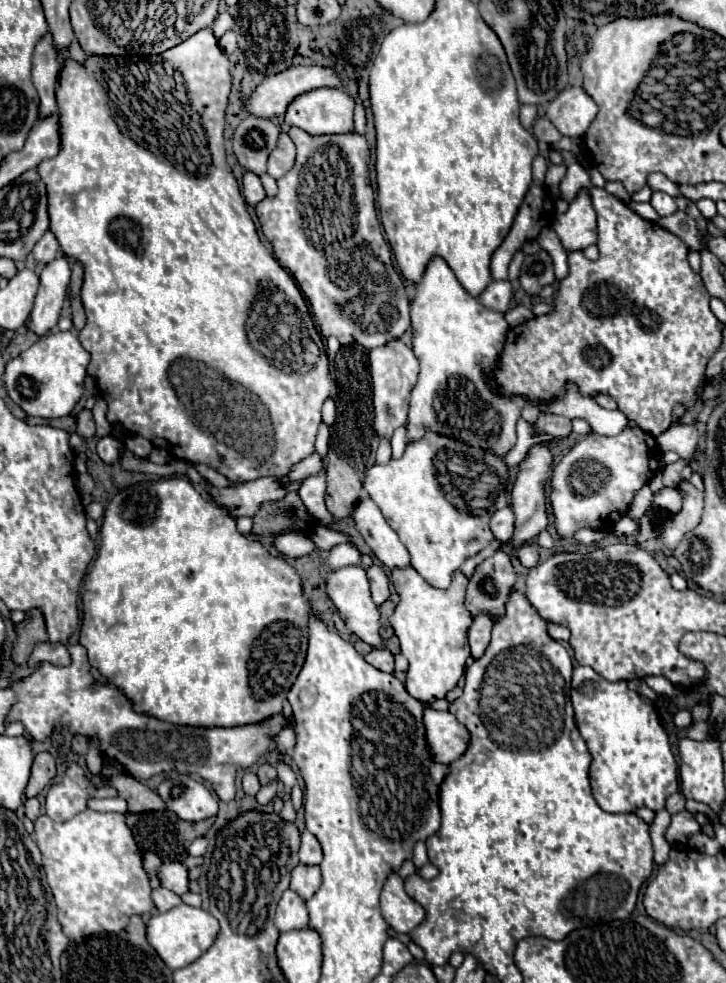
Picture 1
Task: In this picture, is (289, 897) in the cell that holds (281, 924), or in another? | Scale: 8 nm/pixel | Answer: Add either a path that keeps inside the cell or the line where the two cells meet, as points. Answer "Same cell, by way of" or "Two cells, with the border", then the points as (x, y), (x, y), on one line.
Same cell, by way of (286, 921), (286, 905)

